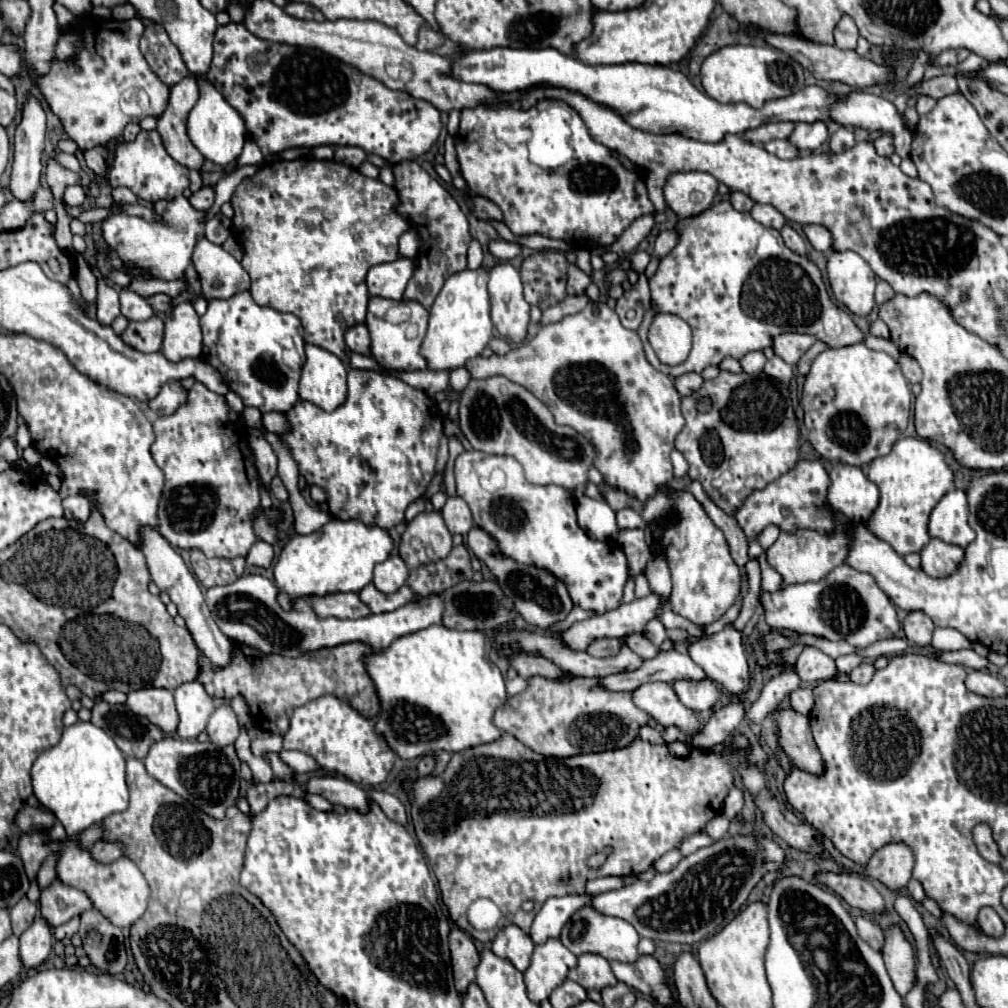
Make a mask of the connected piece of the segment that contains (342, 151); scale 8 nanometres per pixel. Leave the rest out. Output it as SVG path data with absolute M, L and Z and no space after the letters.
M337 147L333 159L345 161L357 169L357 167L361 167L361 163L367 161L367 153L363 149L357 149L357 147Z

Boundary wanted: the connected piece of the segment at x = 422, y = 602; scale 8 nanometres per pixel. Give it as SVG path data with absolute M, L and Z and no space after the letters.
M243 575L231 585L211 587L205 593L205 601L219 629L233 643L249 645L265 655L275 653L283 657L301 657L303 653L337 647L353 641L367 643L377 651L387 649L395 639L403 635L411 635L429 625L441 623L441 613L443 613L441 601L437 601L437 597L423 597L395 611L369 615L363 619L335 619L335 617L323 619L315 613L315 609L305 599L297 599L293 611L283 611L277 603L275 583L263 575Z

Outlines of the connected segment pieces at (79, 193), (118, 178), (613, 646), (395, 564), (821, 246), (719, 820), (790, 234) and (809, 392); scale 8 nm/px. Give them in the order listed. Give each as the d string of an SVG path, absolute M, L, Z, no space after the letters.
M71 185L65 189L65 203L69 207L75 207L75 205L81 205L85 201L85 193L79 185Z
M139 131L137 139L133 143L121 143L115 153L115 163L109 169L109 181L113 187L125 185L129 187L137 197L145 199L147 203L159 201L159 199L173 199L183 193L183 189L189 187L187 169L179 163L175 163L167 151L161 145L161 137L157 131Z
M619 639L593 641L587 649L587 653L593 655L593 657L615 657L619 651L621 651L621 641Z
M389 555L387 561L377 565L373 583L381 593L395 593L401 585L405 585L407 575L409 575L409 569L401 561L401 557L399 555Z
M803 225L803 233L817 251L831 251L831 233L821 225Z
M717 815L707 823L707 835L711 835L713 839L723 839L727 831L729 831L729 819L725 815Z
M785 225L785 227L781 229L781 237L783 237L785 245L787 245L791 251L795 251L795 253L799 253L799 255L805 255L805 241L803 241L803 237L801 237L793 227Z
M865 343L825 349L817 355L805 377L801 405L805 409L807 437L815 451L847 465L865 465L889 453L905 431L911 409L911 391L895 359L873 351Z

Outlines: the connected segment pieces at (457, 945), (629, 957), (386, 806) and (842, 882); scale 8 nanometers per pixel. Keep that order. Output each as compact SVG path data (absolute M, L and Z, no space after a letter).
M459 927L451 929L449 947L451 947L451 967L453 967L455 987L457 987L459 995L465 995L469 983L475 981L479 951L477 951L473 939Z
M579 909L563 927L561 931L561 943L573 953L573 955L583 955L583 953L595 953L605 957L607 961L619 961L619 963L633 963L637 961L639 953L637 953L637 943L639 943L639 935L633 929L633 925L629 925L627 921L619 919L619 917L605 917L599 915L593 909Z
M369 791L369 795L371 795L371 799L383 809L383 813L385 813L391 821L395 821L395 823L399 823L399 825L407 825L405 807L403 807L403 803L401 803L397 797L393 797L393 795L385 793L385 791Z
M817 873L817 877L839 897L843 897L851 907L857 907L869 915L885 913L885 901L869 879L849 873Z

